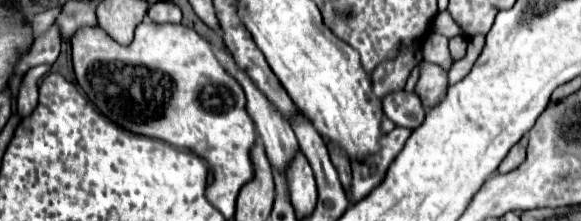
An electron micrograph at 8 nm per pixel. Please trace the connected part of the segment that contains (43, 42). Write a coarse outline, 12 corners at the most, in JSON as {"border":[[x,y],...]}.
{"border":[[52,25],[22,55],[16,73],[54,63],[60,53],[60,29]]}

